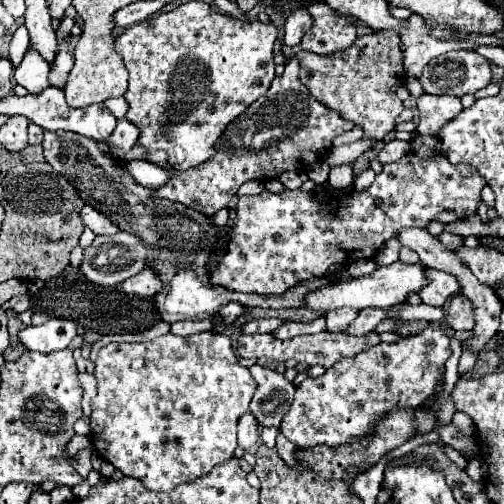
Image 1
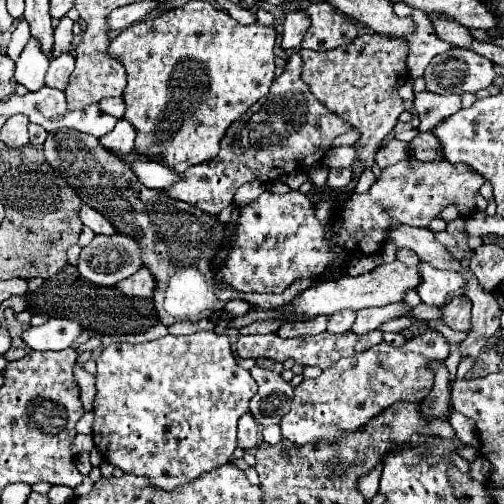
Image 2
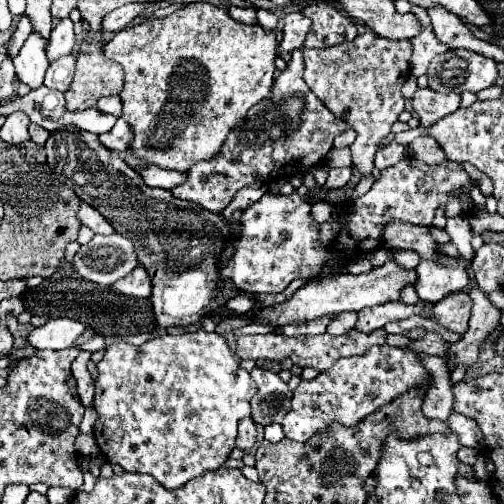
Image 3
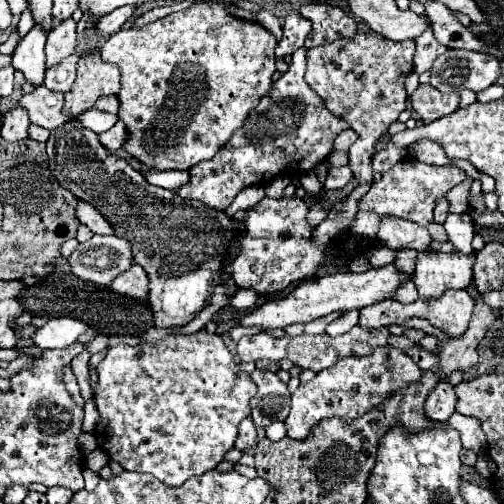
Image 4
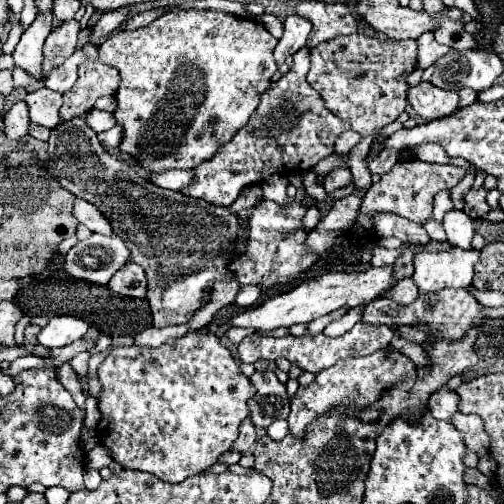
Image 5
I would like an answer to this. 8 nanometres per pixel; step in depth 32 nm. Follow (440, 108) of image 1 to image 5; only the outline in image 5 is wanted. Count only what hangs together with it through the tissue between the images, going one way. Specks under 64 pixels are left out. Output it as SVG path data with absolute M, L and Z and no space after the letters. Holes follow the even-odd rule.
M420 82L406 90L408 102L418 116L426 120L444 118L458 108L458 94L452 90L436 88L432 82Z

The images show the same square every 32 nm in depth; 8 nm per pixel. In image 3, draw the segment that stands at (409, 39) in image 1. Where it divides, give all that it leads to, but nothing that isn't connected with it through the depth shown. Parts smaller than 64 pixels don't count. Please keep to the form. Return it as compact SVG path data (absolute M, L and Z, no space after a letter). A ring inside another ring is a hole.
M414 4L414 6L412 6L412 12L414 12L416 18L420 20L420 24L424 24L420 36L412 38L412 46L414 46L414 54L412 54L412 74L414 74L414 76L422 76L422 74L428 70L432 58L438 56L438 54L444 54L444 52L448 50L448 46L446 46L446 44L440 44L440 40L436 40L436 36L434 36L434 32L432 32L432 24L430 24L430 20L428 20L428 14L426 14L426 10L424 10L422 6L416 6L416 4Z

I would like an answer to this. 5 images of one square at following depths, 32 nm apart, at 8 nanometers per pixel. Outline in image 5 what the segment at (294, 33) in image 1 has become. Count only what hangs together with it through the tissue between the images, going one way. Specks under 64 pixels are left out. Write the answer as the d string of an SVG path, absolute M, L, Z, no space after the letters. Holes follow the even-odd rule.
M288 16L284 22L284 36L274 48L276 64L284 64L286 58L296 54L302 46L306 46L306 38L312 30L312 24L300 16Z

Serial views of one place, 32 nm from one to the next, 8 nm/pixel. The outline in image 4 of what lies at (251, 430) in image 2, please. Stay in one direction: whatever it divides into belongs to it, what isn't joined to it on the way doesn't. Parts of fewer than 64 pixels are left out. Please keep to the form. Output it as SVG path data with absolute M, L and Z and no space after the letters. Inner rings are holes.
M244 418L240 422L240 436L236 438L234 448L238 448L240 452L250 452L254 444L256 444L256 426L252 424L252 418Z

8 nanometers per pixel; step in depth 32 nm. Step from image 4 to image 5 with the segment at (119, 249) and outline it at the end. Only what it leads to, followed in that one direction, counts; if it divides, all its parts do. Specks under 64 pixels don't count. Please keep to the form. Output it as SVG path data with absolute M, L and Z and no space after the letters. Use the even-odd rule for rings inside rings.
M92 234L78 242L64 258L64 272L78 280L108 284L112 274L130 262L130 252L118 236Z

